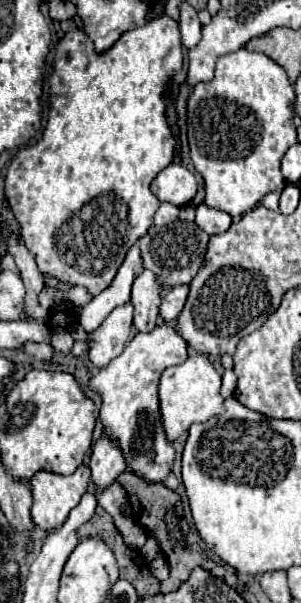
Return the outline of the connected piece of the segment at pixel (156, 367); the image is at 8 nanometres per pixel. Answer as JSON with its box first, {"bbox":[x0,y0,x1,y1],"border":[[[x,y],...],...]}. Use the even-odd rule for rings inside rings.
{"bbox":[89,325,187,483],"border":[[[159,325],[151,333],[137,333],[125,351],[103,367],[89,381],[89,389],[101,397],[99,419],[103,435],[109,435],[125,455],[127,471],[133,471],[145,483],[163,483],[171,473],[175,449],[165,437],[159,409],[159,377],[169,365],[187,359],[187,343],[169,325]]]}

